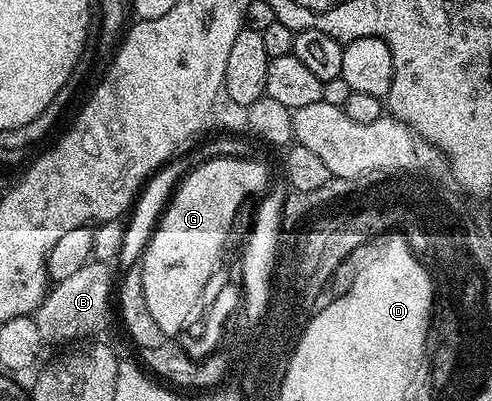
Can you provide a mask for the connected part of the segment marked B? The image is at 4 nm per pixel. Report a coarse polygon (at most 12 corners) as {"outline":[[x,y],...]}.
{"outline":[[93,260],[49,289],[34,315],[41,341],[107,326],[109,263]]}

